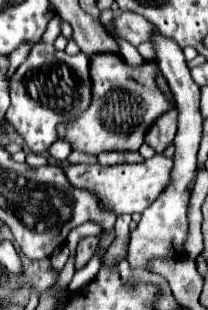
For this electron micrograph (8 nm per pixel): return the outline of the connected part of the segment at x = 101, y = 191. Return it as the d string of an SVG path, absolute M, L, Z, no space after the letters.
M155 154L153 158L141 162L141 164L121 164L121 166L99 166L99 164L75 164L75 166L65 166L65 174L71 180L73 186L91 190L101 202L115 210L115 214L135 214L143 212L147 206L151 206L165 186L171 182L171 168L173 168L173 158L167 158L163 154Z

